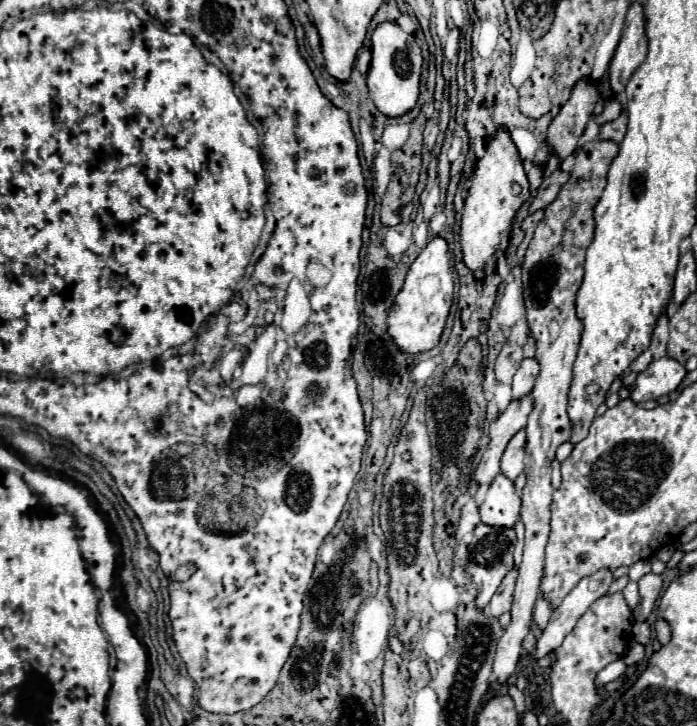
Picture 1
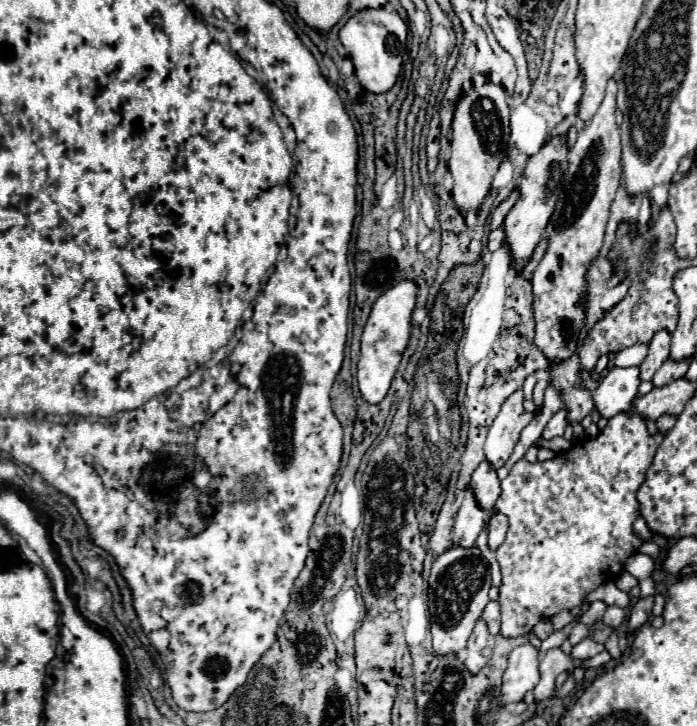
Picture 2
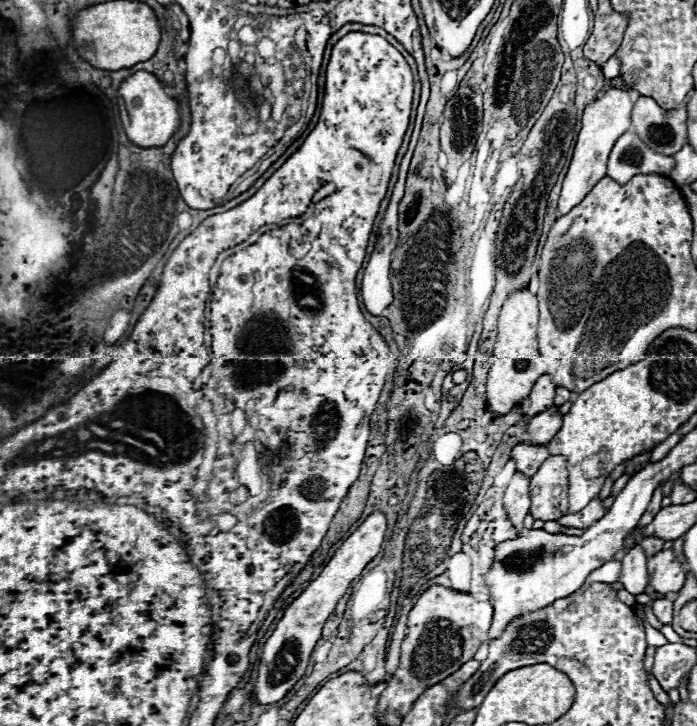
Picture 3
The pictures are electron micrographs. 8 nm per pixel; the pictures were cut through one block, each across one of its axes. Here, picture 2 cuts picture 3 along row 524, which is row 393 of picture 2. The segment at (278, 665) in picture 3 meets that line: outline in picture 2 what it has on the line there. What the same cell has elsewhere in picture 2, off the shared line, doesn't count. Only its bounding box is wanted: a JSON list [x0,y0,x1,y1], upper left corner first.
[356,280,418,404]

